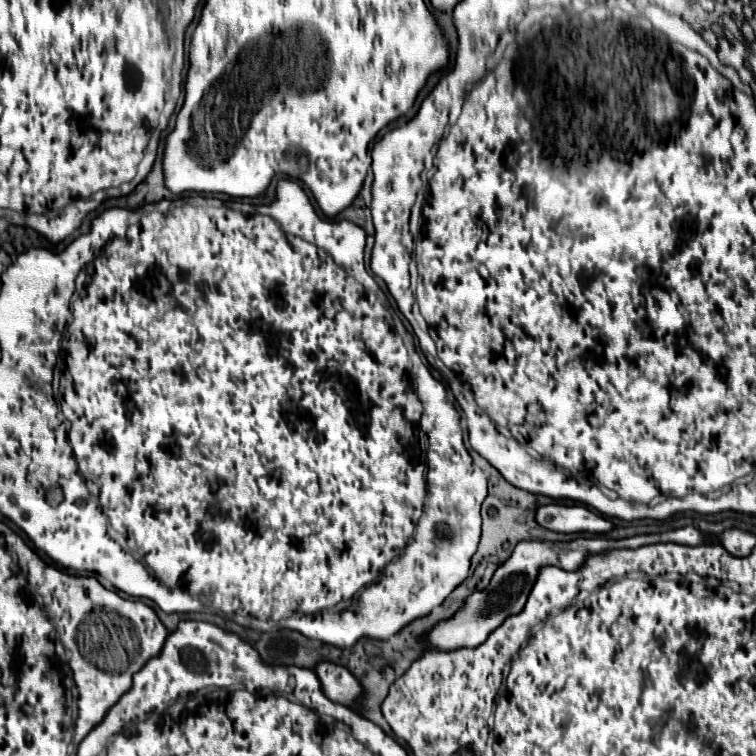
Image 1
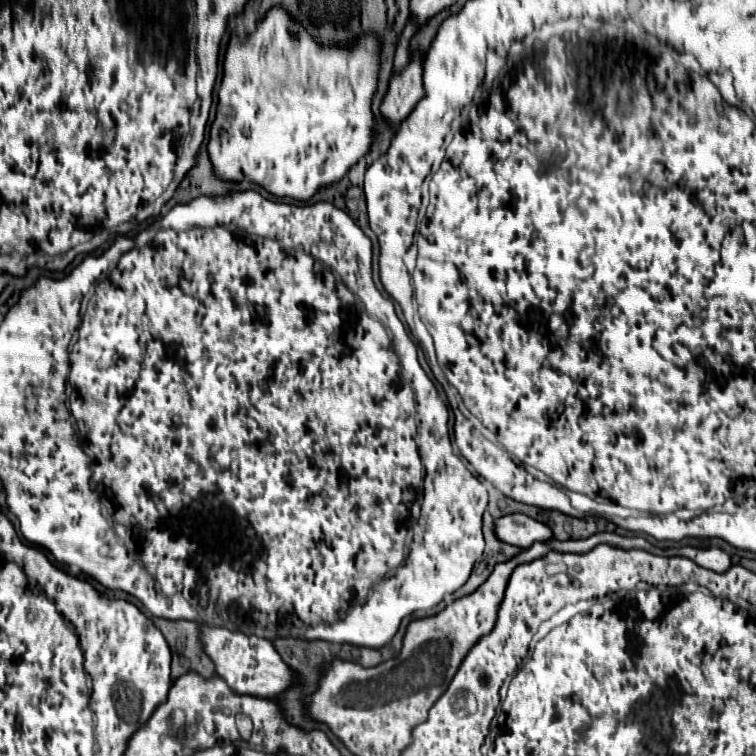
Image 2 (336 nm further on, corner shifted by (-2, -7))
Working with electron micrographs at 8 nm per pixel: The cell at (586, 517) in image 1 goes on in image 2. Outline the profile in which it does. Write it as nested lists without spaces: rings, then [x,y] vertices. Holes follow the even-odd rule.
[[[508,514],[496,520],[496,536],[512,546],[530,548],[534,542],[552,540],[552,528],[526,514]]]

